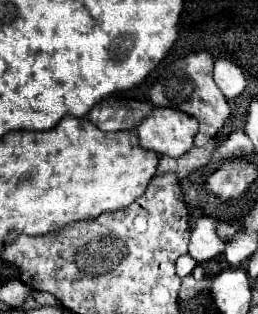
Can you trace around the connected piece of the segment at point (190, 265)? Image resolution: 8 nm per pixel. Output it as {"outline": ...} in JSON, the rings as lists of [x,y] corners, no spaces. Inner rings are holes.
{"outline":[[[189,254],[182,255],[176,261],[176,273],[180,278],[184,278],[196,265],[197,262]]]}

